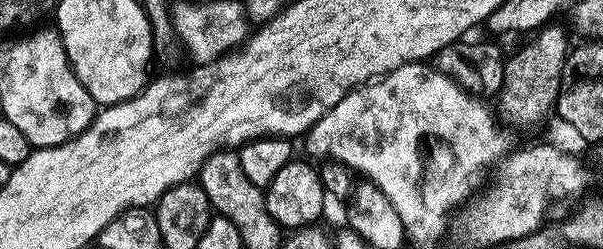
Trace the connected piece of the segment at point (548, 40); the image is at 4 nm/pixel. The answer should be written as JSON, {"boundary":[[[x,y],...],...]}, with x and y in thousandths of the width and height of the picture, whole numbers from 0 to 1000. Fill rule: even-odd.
{"boundary":[[[905,100],[884,145],[881,173],[872,173],[852,225],[837,241],[833,361],[823,386],[824,458],[833,458],[834,498],[847,494],[852,510],[892,510],[910,462],[920,458],[925,426],[925,378],[932,337],[932,297],[939,225],[949,201],[949,169],[932,108]]]}

